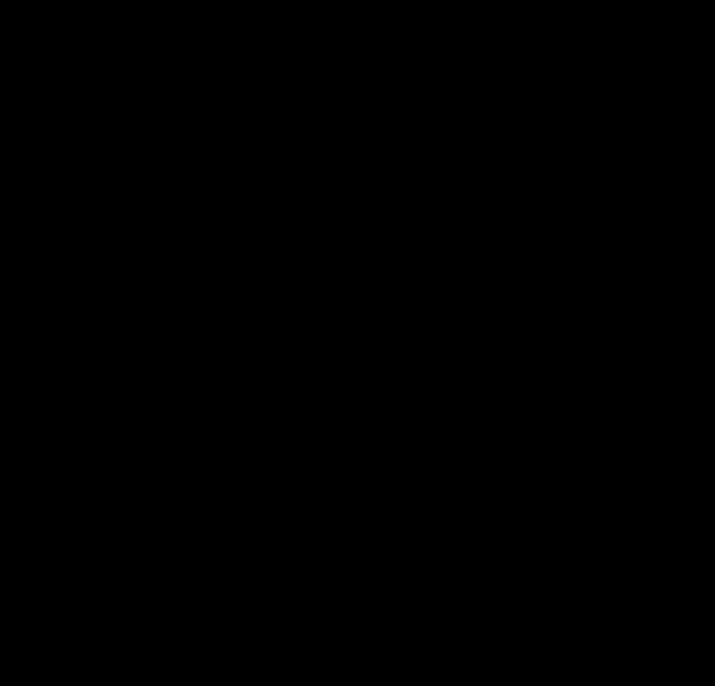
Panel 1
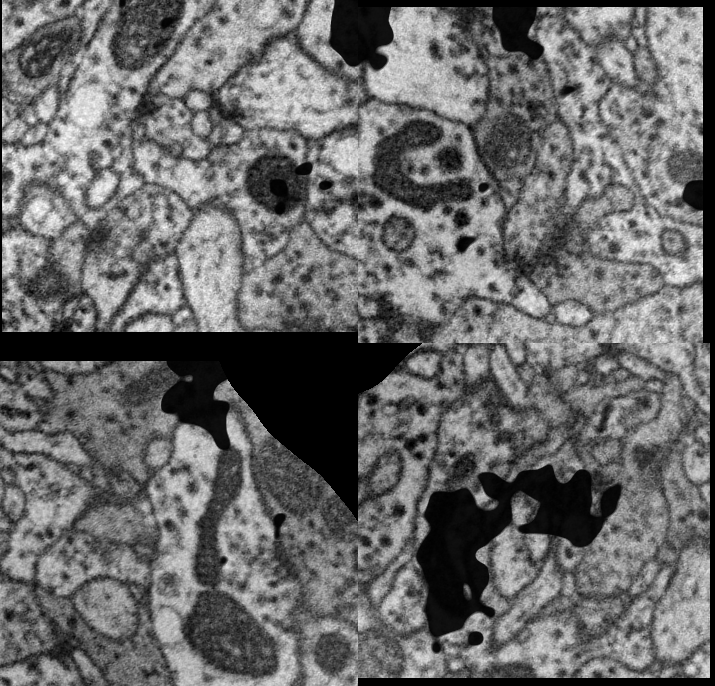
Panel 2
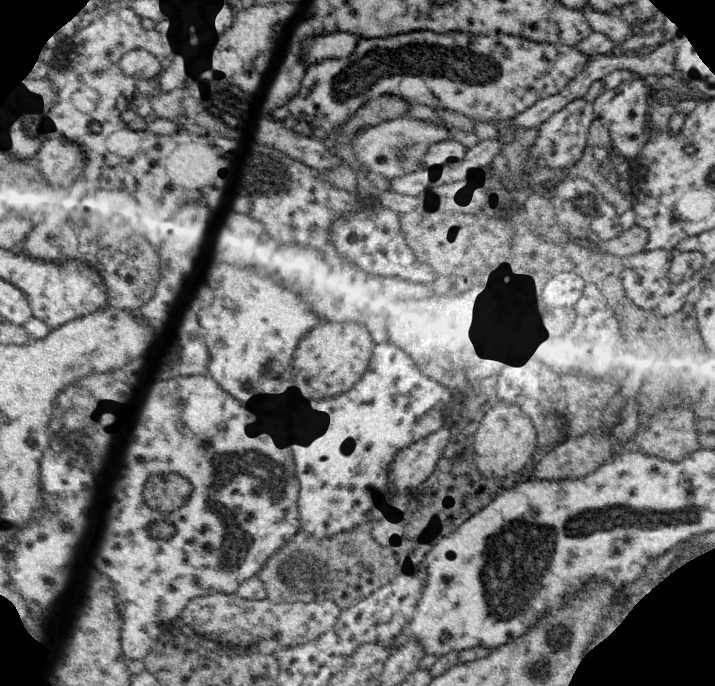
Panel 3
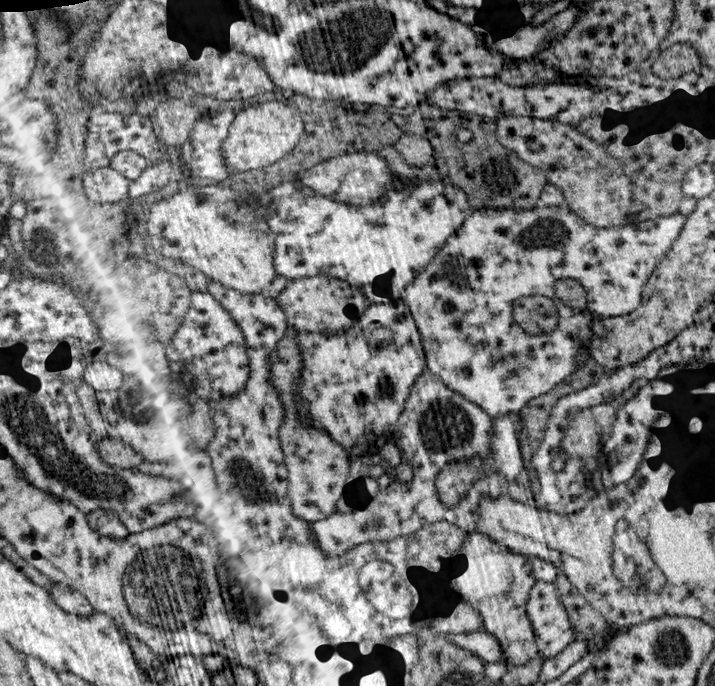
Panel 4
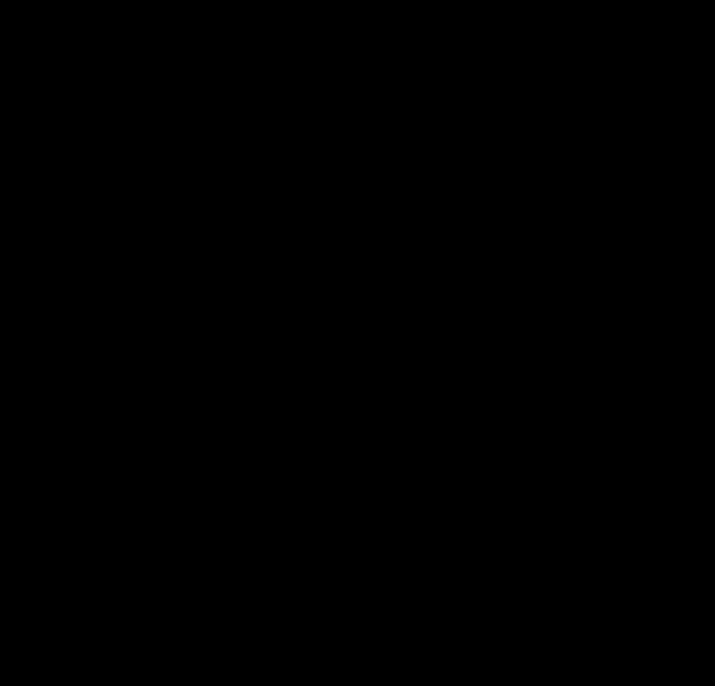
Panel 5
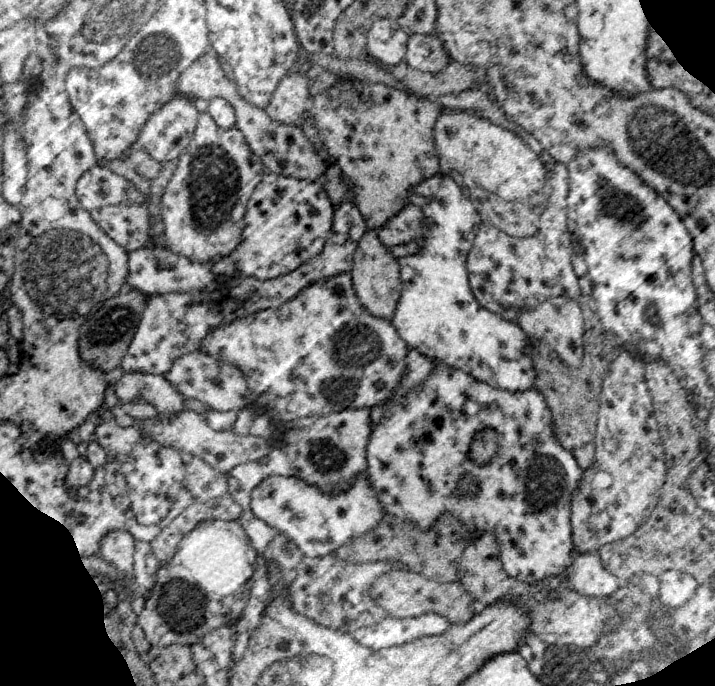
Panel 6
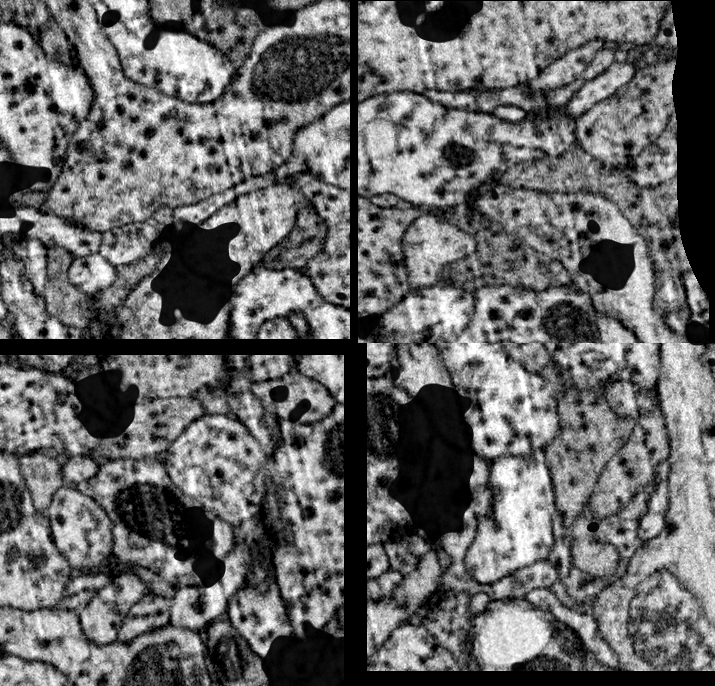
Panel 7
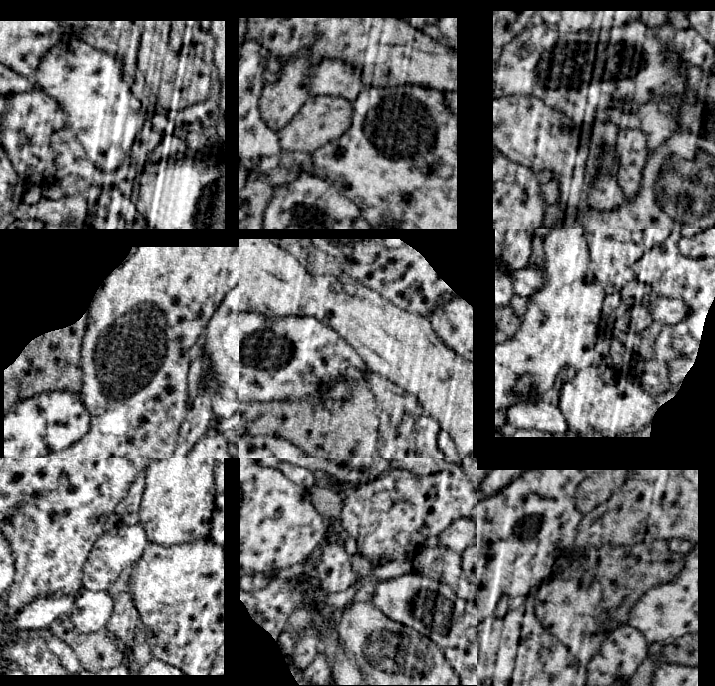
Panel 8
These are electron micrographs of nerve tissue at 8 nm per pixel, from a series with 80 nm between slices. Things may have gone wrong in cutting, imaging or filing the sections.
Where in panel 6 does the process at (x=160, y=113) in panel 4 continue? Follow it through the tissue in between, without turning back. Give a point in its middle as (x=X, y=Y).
(x=454, y=79)

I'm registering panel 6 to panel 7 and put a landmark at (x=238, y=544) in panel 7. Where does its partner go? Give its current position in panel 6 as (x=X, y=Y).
(x=220, y=280)

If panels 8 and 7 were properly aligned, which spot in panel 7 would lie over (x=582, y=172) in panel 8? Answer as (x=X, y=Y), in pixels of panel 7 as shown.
(x=95, y=602)

